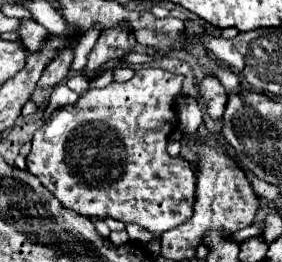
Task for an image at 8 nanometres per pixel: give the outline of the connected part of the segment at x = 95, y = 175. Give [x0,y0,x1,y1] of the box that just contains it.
[28,68,196,234]

